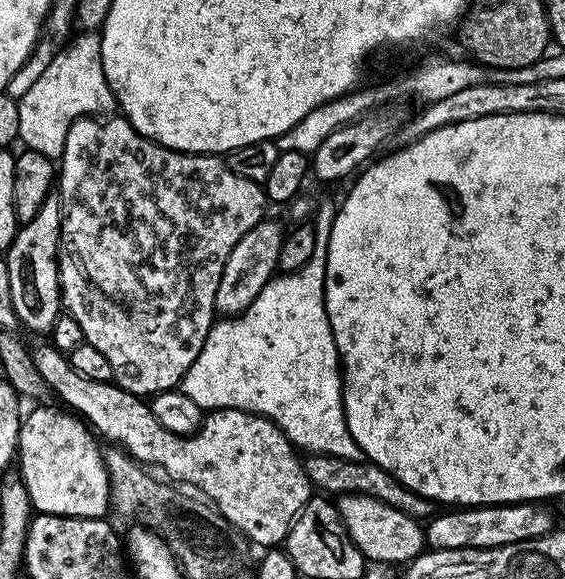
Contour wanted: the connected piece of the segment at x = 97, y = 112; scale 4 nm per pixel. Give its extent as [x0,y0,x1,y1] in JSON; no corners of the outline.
[17,32,116,160]

